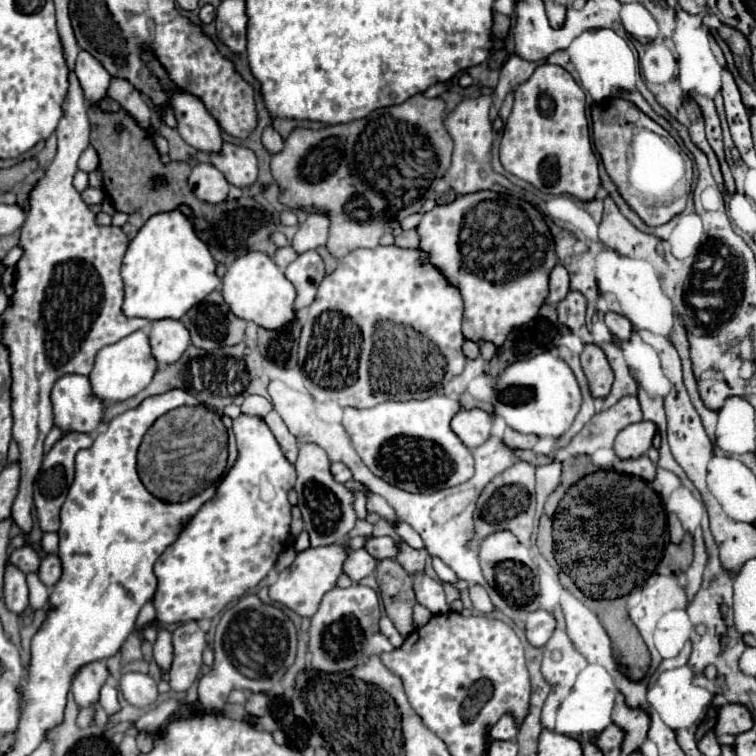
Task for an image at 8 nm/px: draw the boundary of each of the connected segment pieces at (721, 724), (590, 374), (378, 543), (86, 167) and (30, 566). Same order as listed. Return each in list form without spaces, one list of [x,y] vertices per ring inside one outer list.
[[[727,703],[719,709],[719,719],[715,725],[717,735],[739,735],[753,727],[753,715],[745,705]]]
[[[593,343],[585,345],[585,349],[581,353],[581,365],[583,365],[583,371],[589,379],[589,387],[591,387],[593,397],[607,397],[611,391],[615,373],[611,369],[603,349]]]
[[[371,537],[365,549],[375,557],[375,559],[395,559],[399,555],[399,545],[391,537]]]
[[[93,147],[85,149],[85,151],[83,151],[83,155],[81,155],[81,159],[79,159],[79,169],[81,169],[81,171],[85,171],[85,173],[89,173],[89,171],[93,171],[97,165],[99,165],[97,151],[95,151]]]
[[[25,543],[25,545],[19,547],[19,549],[15,549],[15,551],[11,553],[9,561],[11,561],[13,565],[17,565],[23,573],[39,573],[41,557],[37,555],[37,551],[35,551],[29,543]]]

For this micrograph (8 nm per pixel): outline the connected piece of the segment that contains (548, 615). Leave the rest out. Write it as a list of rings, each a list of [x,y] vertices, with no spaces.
[[[539,609],[539,611],[533,611],[527,621],[525,621],[525,633],[527,633],[527,639],[529,643],[533,643],[535,647],[543,647],[549,637],[553,635],[557,627],[557,621],[553,617],[551,611],[545,611],[545,609]]]

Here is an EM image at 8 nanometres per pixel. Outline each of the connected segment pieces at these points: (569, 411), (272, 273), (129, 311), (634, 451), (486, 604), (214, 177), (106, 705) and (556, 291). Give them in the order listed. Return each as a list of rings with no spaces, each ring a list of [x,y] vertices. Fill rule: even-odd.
[[[545,353],[545,355],[535,355],[533,359],[517,361],[503,371],[503,375],[497,379],[497,401],[493,405],[495,405],[495,415],[501,415],[507,421],[507,425],[513,427],[515,431],[535,433],[539,437],[547,437],[547,435],[561,437],[571,427],[575,415],[579,413],[581,391],[569,365],[563,359],[555,357],[553,353]]]
[[[251,251],[249,255],[243,255],[241,259],[227,265],[227,275],[223,277],[221,293],[237,317],[245,321],[253,321],[259,327],[275,331],[295,319],[293,303],[295,303],[297,291],[293,283],[283,275],[283,271],[275,265],[275,261],[265,253]]]
[[[179,209],[157,213],[139,229],[123,257],[123,313],[127,317],[145,317],[151,321],[163,317],[181,319],[181,315],[187,313],[195,303],[221,287],[215,267],[217,263],[211,257],[209,247],[197,237],[187,215],[183,215]]]
[[[653,421],[633,423],[617,435],[613,449],[619,459],[639,459],[647,455],[647,451],[653,447],[655,433],[657,433],[657,425]]]
[[[473,585],[473,587],[469,587],[469,595],[471,595],[473,607],[475,607],[477,611],[481,611],[481,613],[489,613],[489,611],[493,611],[493,603],[491,603],[487,591],[485,591],[481,585]]]
[[[197,163],[189,177],[191,191],[207,203],[221,203],[229,193],[229,183],[211,163]]]
[[[105,683],[103,687],[101,687],[101,693],[99,693],[99,703],[101,703],[101,707],[111,715],[111,713],[115,713],[115,711],[119,711],[119,703],[117,703],[117,691],[115,691],[115,687],[111,685],[111,683]]]
[[[559,263],[553,271],[551,271],[551,283],[549,283],[549,299],[547,303],[559,303],[561,299],[565,299],[565,295],[571,291],[571,283],[569,283],[569,271]]]

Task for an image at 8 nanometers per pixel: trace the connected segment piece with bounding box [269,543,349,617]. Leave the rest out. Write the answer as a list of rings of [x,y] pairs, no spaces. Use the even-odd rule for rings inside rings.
[[[333,543],[325,547],[309,547],[303,553],[297,555],[297,559],[287,567],[283,573],[279,573],[279,579],[269,587],[269,597],[291,611],[295,611],[301,617],[313,617],[323,595],[337,587],[339,575],[343,575],[343,563],[347,561],[349,547],[345,543]]]

